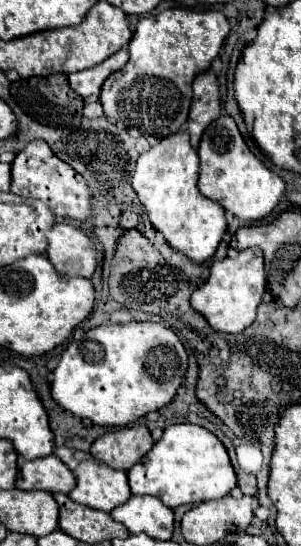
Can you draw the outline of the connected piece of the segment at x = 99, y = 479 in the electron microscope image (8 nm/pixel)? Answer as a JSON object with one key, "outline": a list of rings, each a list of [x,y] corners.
{"outline":[[[57,447],[53,451],[61,461],[65,461],[65,465],[75,473],[77,477],[77,487],[69,493],[69,497],[81,505],[87,505],[87,507],[93,507],[93,509],[99,509],[99,511],[113,511],[117,505],[125,503],[129,497],[131,497],[131,491],[129,491],[129,485],[127,485],[127,473],[125,471],[117,471],[109,465],[101,465],[95,457],[91,457],[89,453],[85,451],[75,451],[75,449],[69,449],[69,447]]]}

